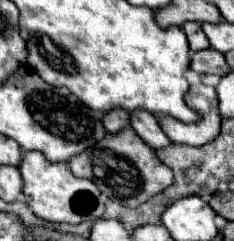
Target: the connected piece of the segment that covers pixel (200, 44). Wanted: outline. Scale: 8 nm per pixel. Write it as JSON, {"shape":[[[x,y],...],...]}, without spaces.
{"shape":[[[189,22],[189,24],[183,24],[181,28],[183,28],[185,34],[187,34],[191,52],[199,52],[199,50],[209,48],[209,40],[207,40],[205,32],[201,32],[201,24],[197,24],[197,22]]]}

